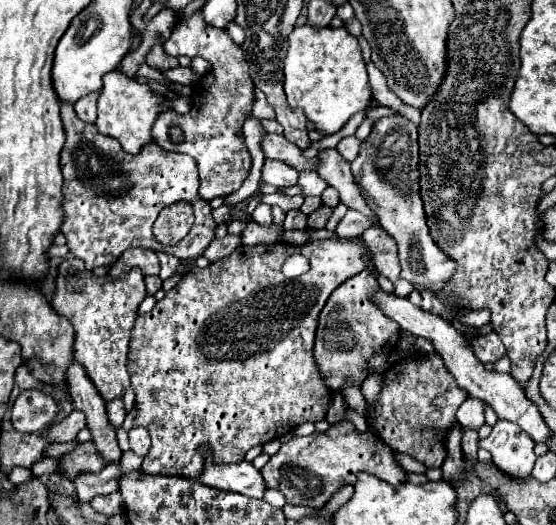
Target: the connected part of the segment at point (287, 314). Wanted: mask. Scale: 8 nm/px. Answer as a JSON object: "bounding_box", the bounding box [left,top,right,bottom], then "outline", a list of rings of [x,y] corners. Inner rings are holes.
{"bounding_box":[128,239,370,479],"outline":[[[324,239],[324,241],[314,241],[314,243],[306,243],[306,245],[288,245],[288,243],[272,243],[272,245],[254,245],[254,247],[246,247],[240,245],[232,255],[212,263],[206,269],[196,269],[190,271],[182,277],[182,281],[164,295],[164,299],[160,299],[156,303],[156,307],[146,313],[140,315],[136,319],[136,325],[132,329],[132,341],[130,341],[130,353],[128,353],[128,373],[130,373],[130,381],[132,381],[132,389],[136,393],[136,417],[134,417],[134,427],[144,427],[148,429],[150,437],[152,437],[152,449],[150,453],[144,457],[142,463],[142,471],[144,473],[160,473],[160,475],[182,475],[188,479],[198,477],[198,473],[202,473],[202,465],[204,465],[204,457],[198,451],[198,447],[202,443],[210,445],[214,451],[214,463],[222,465],[222,463],[238,463],[244,459],[244,455],[248,453],[248,449],[252,449],[254,445],[266,445],[282,435],[292,433],[300,423],[306,421],[322,421],[326,417],[326,411],[330,407],[330,395],[326,389],[326,399],[324,399],[324,381],[316,369],[314,363],[314,355],[312,355],[312,347],[314,347],[314,337],[316,337],[316,325],[318,325],[318,315],[324,307],[324,303],[328,301],[330,293],[342,285],[346,279],[354,277],[356,273],[366,269],[364,259],[370,257],[368,249],[364,247],[364,243],[360,241],[350,241],[350,239]],[[300,253],[310,261],[310,271],[304,273],[298,279],[286,279],[282,275],[282,263],[286,261],[286,257]]]}

